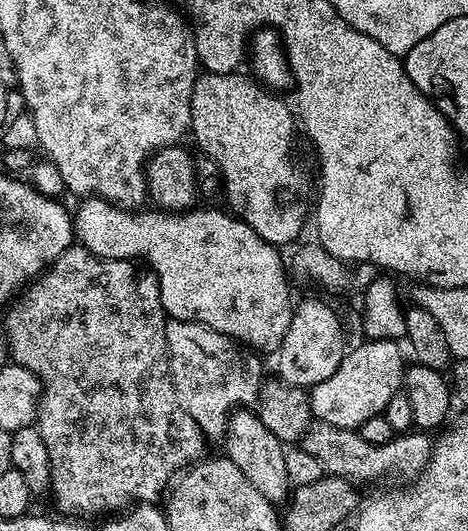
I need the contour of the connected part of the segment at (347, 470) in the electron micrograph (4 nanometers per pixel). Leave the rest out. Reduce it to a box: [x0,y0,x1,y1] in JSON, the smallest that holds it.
[299,422,434,486]

